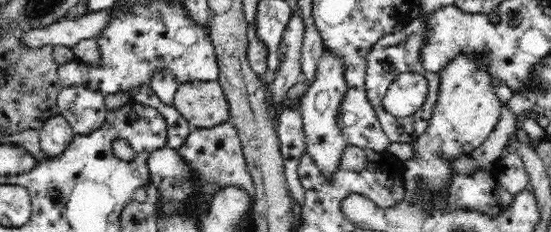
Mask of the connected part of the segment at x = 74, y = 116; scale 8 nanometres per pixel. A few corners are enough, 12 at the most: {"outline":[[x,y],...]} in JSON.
{"outline":[[65,86],[57,96],[60,115],[74,134],[105,123],[102,92]]}

